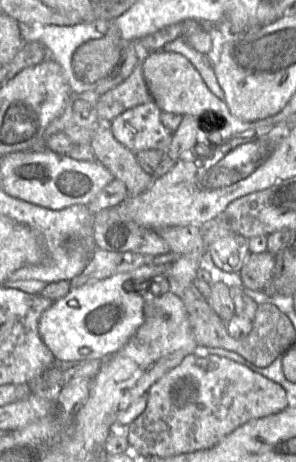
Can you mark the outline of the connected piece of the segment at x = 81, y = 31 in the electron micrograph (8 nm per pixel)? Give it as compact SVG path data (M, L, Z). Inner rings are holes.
M80 23L75 25L31 25L21 24L21 34L24 42L40 42L48 50L49 57L61 67L71 92L90 92L98 85L79 80L73 71L72 56L77 47L83 43L99 39L104 34L97 31L95 23Z

